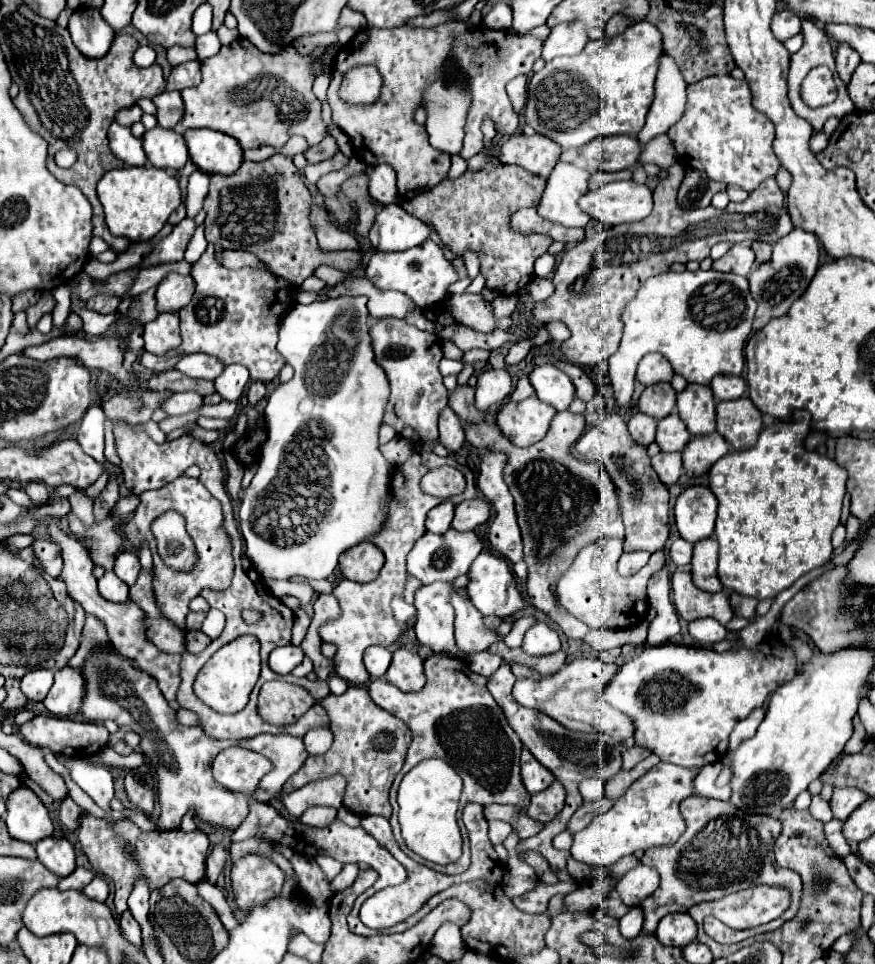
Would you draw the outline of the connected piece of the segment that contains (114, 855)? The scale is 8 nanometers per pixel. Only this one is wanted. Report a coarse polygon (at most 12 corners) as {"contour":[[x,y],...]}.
{"contour":[[87,814],[77,838],[113,882],[117,916],[135,880],[205,880],[201,830],[143,832]]}

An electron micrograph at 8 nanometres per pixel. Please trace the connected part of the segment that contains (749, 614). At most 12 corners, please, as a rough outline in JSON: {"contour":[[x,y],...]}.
{"contour":[[733,592],[731,606],[747,620],[755,618],[757,602]]}

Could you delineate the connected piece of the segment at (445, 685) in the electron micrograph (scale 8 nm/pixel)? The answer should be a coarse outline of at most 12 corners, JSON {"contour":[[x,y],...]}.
{"contour":[[425,660],[405,694],[375,678],[371,700],[413,744],[401,778],[441,758],[461,806],[527,808],[523,744],[465,660]]}

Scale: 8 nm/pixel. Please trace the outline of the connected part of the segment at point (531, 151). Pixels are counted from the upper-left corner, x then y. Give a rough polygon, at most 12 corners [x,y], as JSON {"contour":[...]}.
{"contour":[[515,134],[499,160],[549,178],[561,146],[541,134]]}

